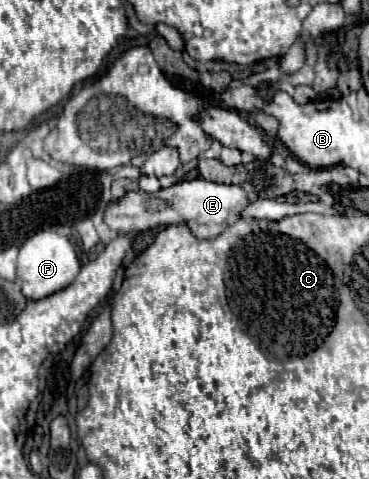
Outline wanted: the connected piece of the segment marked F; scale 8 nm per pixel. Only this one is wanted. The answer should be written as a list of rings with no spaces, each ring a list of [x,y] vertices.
[[[40,230],[32,234],[22,246],[18,254],[18,282],[22,284],[22,294],[28,300],[40,300],[50,296],[64,286],[68,286],[80,270],[80,262],[70,240],[54,230]]]

